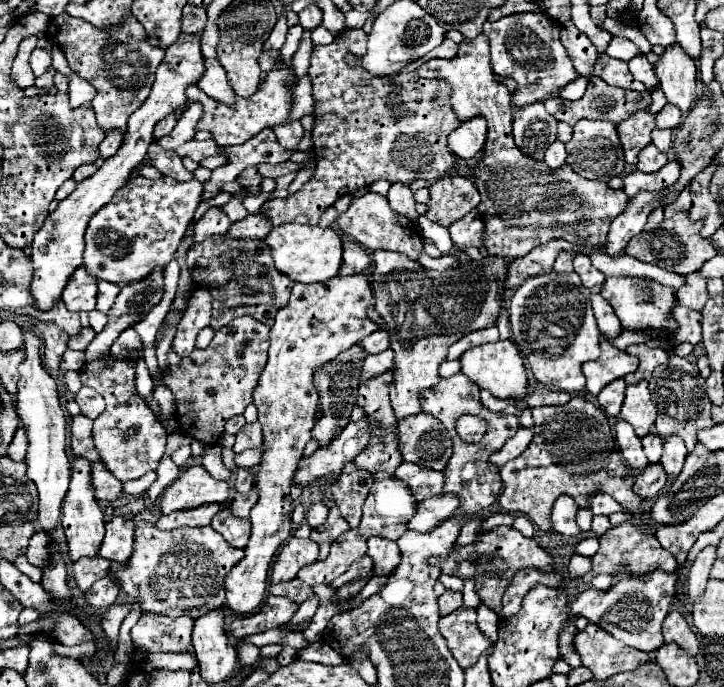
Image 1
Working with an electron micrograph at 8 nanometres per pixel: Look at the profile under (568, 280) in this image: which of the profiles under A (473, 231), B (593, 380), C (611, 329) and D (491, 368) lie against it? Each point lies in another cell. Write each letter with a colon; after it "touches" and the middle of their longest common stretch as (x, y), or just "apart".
A: apart
B: touches (590, 360)
C: touches (594, 315)
D: touches (527, 364)

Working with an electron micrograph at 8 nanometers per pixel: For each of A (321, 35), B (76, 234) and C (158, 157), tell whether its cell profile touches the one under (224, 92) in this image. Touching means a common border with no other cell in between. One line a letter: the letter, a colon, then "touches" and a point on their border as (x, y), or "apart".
A: apart
B: touches (203, 72)
C: apart

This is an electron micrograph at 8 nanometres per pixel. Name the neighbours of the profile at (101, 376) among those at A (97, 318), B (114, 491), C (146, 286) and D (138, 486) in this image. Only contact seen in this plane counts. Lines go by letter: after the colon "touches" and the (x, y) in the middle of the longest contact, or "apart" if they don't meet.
A: apart
B: touches (111, 472)
C: touches (97, 358)
D: touches (139, 477)

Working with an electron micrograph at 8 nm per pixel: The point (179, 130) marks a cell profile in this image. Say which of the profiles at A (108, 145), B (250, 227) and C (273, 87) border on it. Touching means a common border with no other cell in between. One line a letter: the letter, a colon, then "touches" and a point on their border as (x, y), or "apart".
A: apart
B: apart
C: touches (201, 112)

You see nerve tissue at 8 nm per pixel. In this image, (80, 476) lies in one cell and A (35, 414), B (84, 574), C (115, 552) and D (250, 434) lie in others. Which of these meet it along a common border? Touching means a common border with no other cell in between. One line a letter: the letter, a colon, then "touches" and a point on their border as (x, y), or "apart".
A: touches (66, 493)
B: touches (85, 558)
C: touches (103, 536)
D: apart

